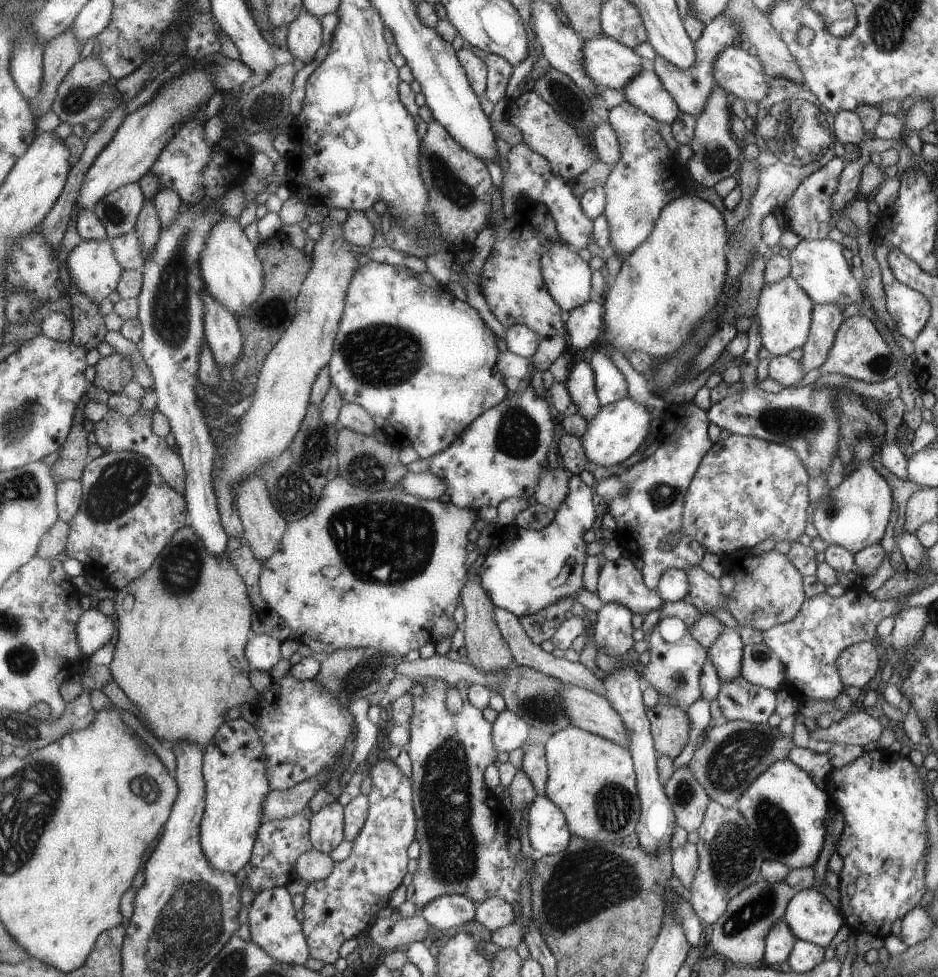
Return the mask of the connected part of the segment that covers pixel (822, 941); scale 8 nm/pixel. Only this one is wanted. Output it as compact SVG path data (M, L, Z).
M815 886L799 890L791 898L782 920L796 940L811 942L823 948L827 947L831 938L836 936L839 926L845 922Z

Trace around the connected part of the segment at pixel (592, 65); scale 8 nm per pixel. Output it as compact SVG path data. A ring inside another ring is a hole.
M600 35L582 41L583 70L595 86L620 91L642 70L642 59L615 39Z

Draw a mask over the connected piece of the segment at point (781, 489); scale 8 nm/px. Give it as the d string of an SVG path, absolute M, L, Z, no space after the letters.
M731 433L725 439L713 443L702 460L699 461L698 468L695 469L694 477L691 478L690 485L686 489L685 506L682 510L682 534L689 535L691 539L702 544L707 553L712 553L718 558L729 555L734 550L751 550L756 544L767 539L773 540L775 543L789 541L793 544L798 541L798 538L803 534L803 528L807 526L807 480L809 478L807 478L807 474L803 470L802 462L799 460L797 452L791 447Z

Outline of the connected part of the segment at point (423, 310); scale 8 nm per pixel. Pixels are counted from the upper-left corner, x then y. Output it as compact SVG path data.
M370 261L363 266L358 266L354 277L350 279L349 289L346 291L345 309L342 311L337 337L334 339L333 356L328 364L329 380L331 380L331 386L337 388L341 400L344 403L361 406L373 420L374 426L381 430L389 441L395 443L399 448L413 447L418 458L430 458L449 446L454 438L458 437L475 418L497 405L506 396L509 382L497 370L498 356L495 337L493 332L483 324L483 320L479 318L479 314L471 308L471 305L463 304L457 298L453 298L449 292L445 292L429 272L418 274L400 265L389 266L389 264Z

